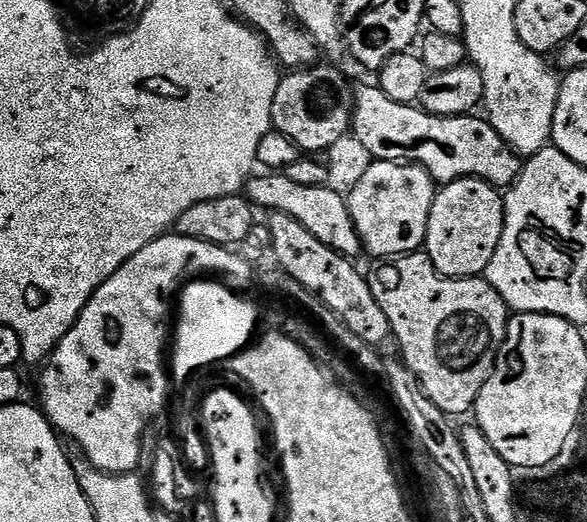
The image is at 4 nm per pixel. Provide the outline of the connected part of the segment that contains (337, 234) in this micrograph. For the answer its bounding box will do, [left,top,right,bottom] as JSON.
[247,174,362,258]

